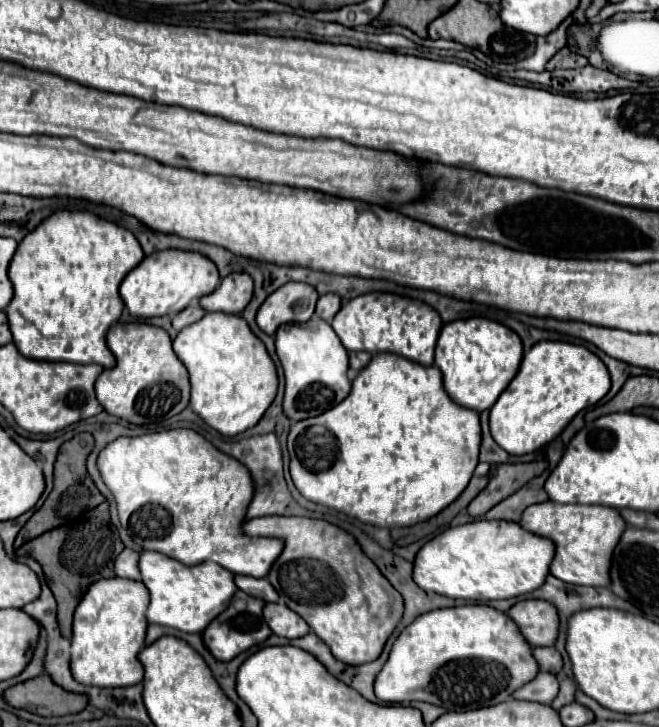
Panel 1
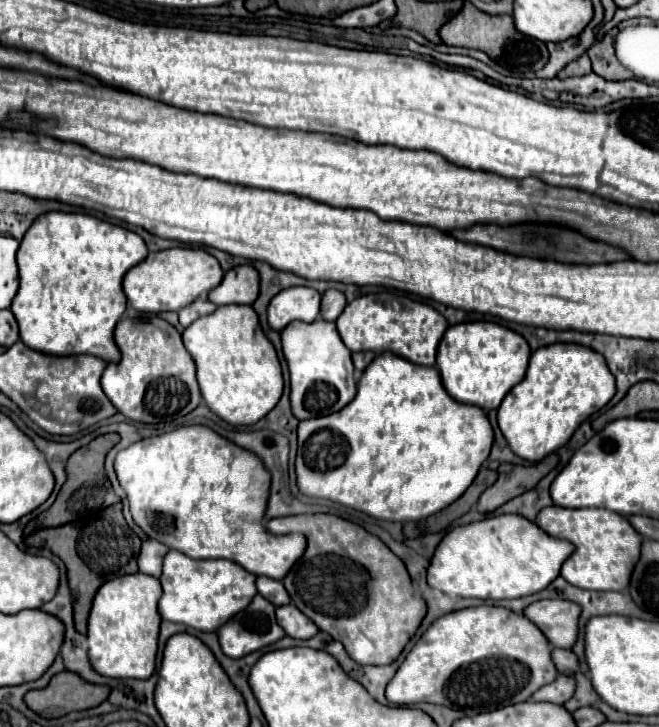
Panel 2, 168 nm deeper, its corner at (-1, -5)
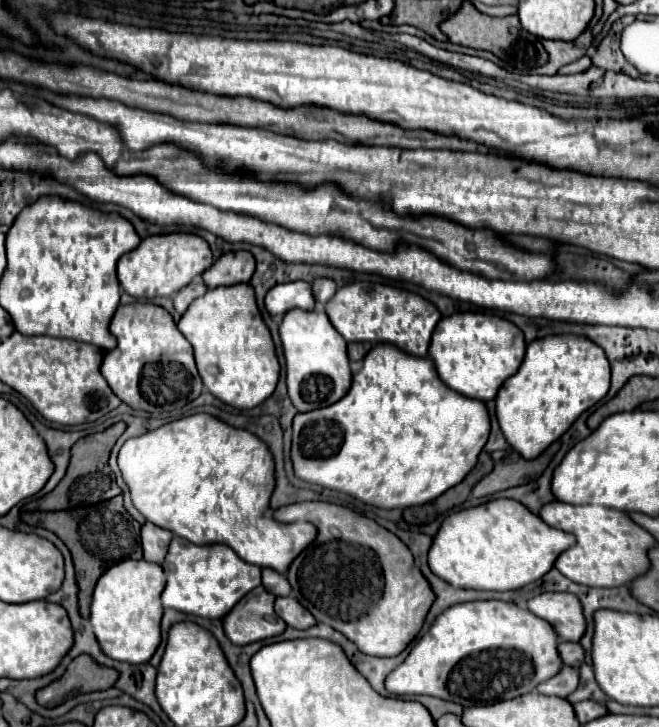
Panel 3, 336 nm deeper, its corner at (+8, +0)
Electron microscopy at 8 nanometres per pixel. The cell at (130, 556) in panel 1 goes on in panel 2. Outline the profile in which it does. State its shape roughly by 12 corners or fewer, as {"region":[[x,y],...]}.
{"region":[[145,540],[137,556],[139,572],[159,578],[167,546]]}

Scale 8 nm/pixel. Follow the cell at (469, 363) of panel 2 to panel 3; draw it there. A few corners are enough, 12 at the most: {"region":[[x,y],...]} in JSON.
{"region":[[484,313],[438,321],[430,357],[454,391],[490,401],[524,333]]}

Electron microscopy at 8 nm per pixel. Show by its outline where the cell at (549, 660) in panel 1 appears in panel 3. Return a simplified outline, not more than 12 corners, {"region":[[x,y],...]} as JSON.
{"region":[[560,643],[562,661],[570,667],[584,663],[580,643]]}

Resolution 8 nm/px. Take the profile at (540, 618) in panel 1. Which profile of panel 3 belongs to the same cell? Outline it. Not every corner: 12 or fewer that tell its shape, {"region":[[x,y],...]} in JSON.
{"region":[[542,593],[528,609],[546,619],[564,641],[586,631],[574,593]]}

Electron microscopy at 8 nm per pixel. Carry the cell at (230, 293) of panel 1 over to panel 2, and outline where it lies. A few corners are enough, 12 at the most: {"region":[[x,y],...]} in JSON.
{"region":[[253,266],[231,268],[209,292],[215,306],[251,306],[259,296]]}

